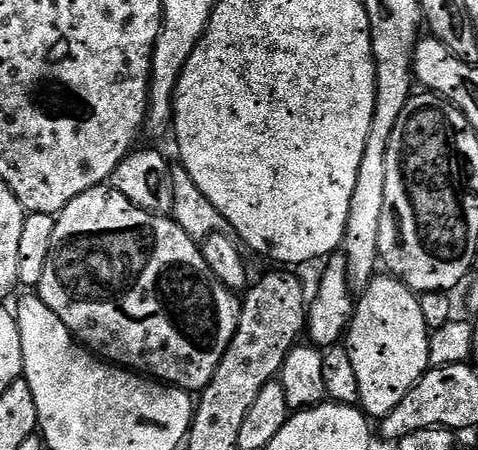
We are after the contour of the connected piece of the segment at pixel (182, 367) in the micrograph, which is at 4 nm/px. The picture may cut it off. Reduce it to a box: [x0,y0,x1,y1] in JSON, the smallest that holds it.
[41,185,241,393]

